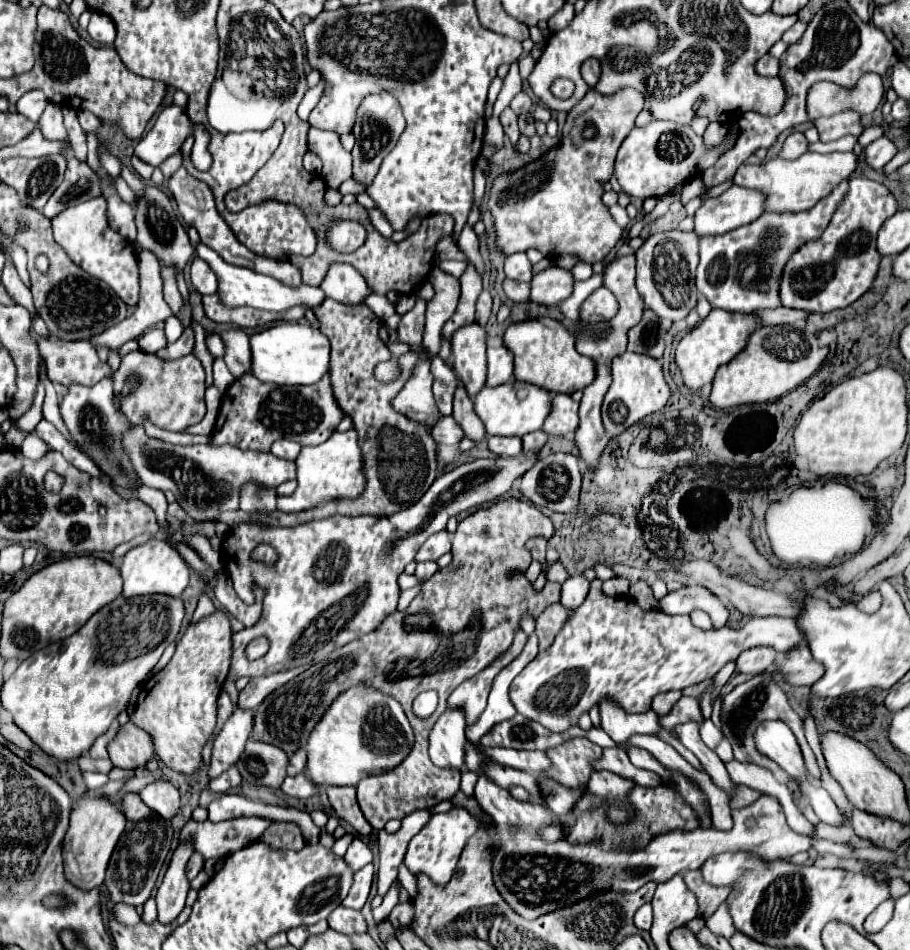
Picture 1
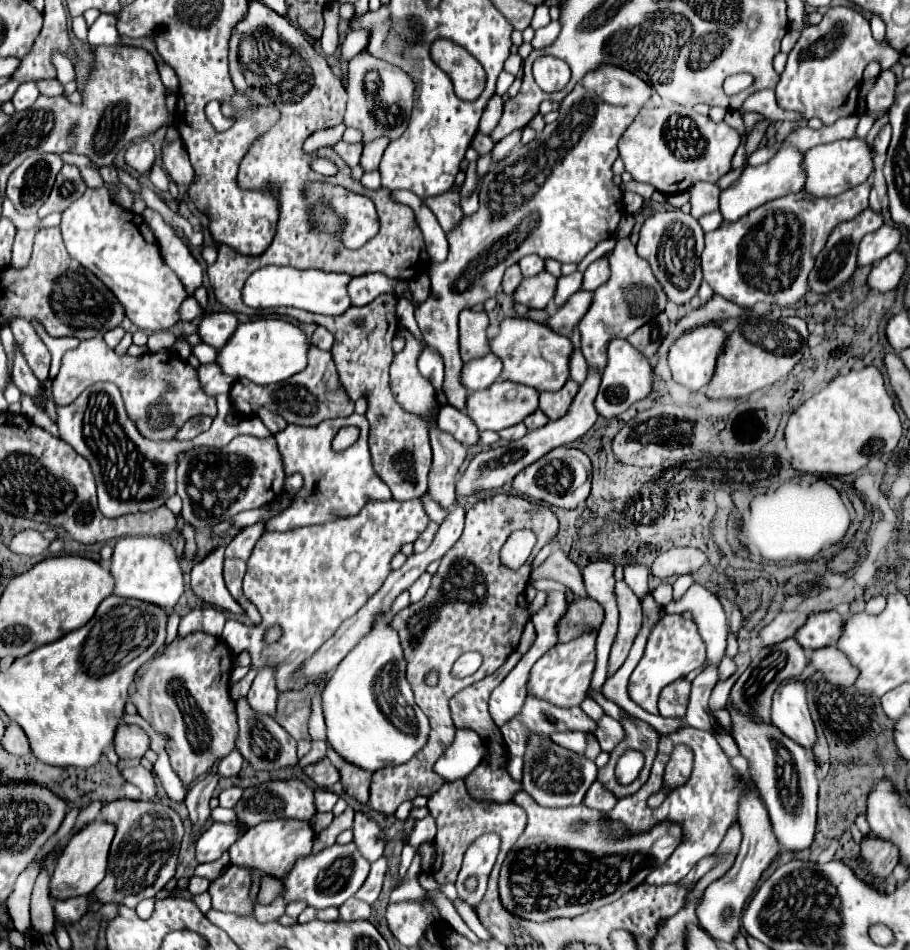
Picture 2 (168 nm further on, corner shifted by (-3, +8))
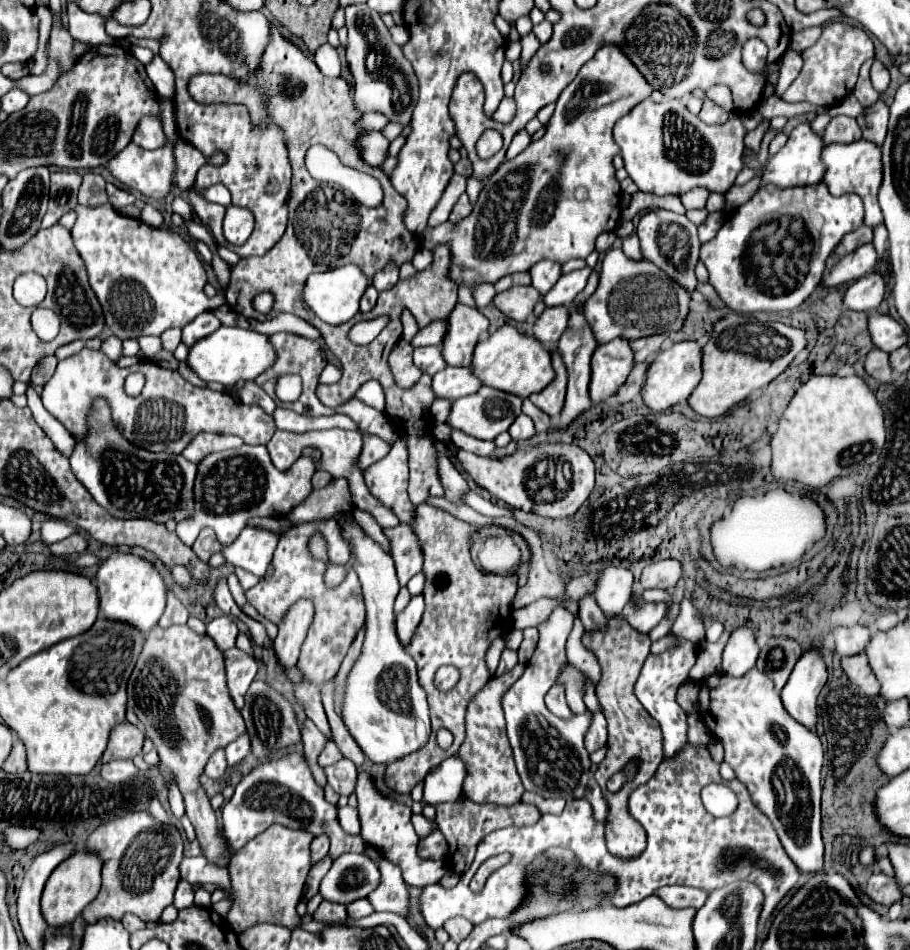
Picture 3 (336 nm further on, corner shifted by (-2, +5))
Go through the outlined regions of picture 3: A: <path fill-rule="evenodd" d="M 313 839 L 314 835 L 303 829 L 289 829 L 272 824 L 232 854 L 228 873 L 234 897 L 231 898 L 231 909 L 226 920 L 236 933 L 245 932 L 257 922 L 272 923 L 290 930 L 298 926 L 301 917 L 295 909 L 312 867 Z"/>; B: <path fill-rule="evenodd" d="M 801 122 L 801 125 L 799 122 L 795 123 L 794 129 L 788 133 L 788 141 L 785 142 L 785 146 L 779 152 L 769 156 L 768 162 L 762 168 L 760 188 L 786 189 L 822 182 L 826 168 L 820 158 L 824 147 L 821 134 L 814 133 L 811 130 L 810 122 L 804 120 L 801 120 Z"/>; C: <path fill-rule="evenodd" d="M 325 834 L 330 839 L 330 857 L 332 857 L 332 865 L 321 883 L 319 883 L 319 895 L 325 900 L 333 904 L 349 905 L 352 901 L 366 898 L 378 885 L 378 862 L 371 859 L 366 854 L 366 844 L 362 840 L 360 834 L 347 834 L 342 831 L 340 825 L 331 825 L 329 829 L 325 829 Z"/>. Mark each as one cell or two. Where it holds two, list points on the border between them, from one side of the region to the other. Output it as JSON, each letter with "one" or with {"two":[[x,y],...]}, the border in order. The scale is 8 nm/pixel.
{"A":"one","B":"one","C":{"two":[[365,852],[347,851],[332,858]]}}

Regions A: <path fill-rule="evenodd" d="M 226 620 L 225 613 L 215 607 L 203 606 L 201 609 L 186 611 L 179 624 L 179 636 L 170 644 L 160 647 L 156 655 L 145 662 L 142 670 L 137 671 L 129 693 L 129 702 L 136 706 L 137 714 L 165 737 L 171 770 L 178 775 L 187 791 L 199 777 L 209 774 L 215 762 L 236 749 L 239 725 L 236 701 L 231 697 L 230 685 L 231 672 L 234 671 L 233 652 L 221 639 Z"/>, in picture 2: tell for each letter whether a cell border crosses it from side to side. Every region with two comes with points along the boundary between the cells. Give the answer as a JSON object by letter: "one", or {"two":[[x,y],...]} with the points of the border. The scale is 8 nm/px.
{"A":{"two":[[179,636],[183,636],[191,631],[201,630],[220,637]]}}

